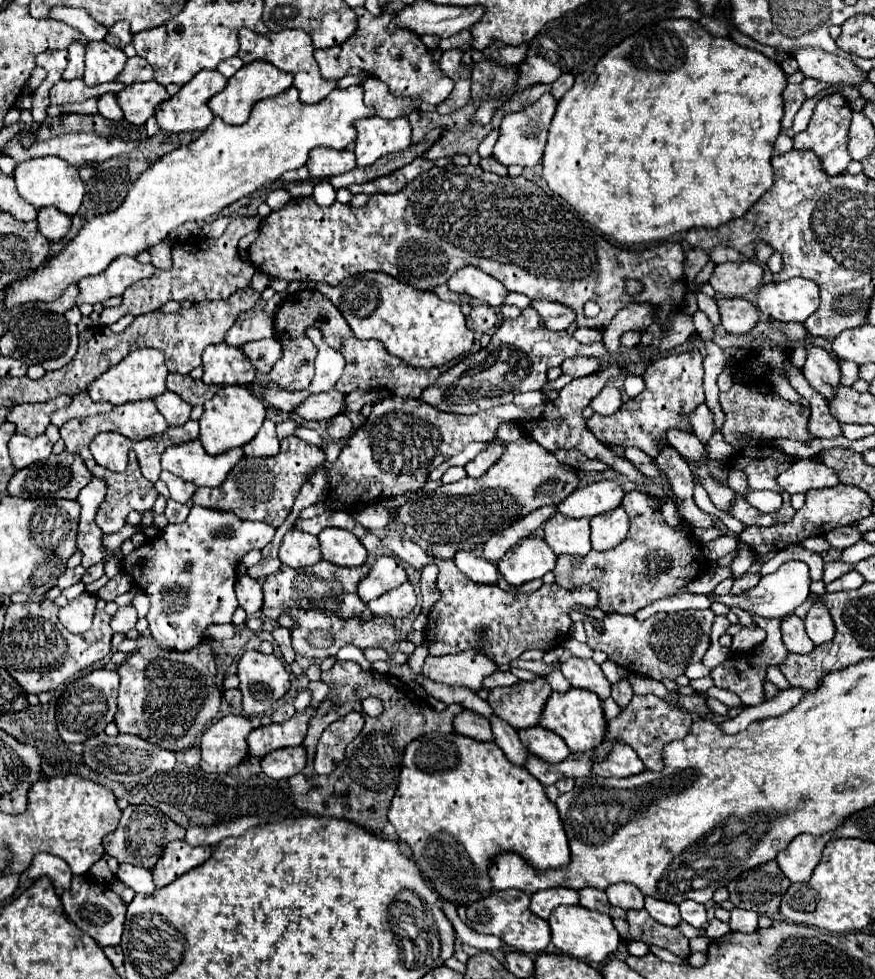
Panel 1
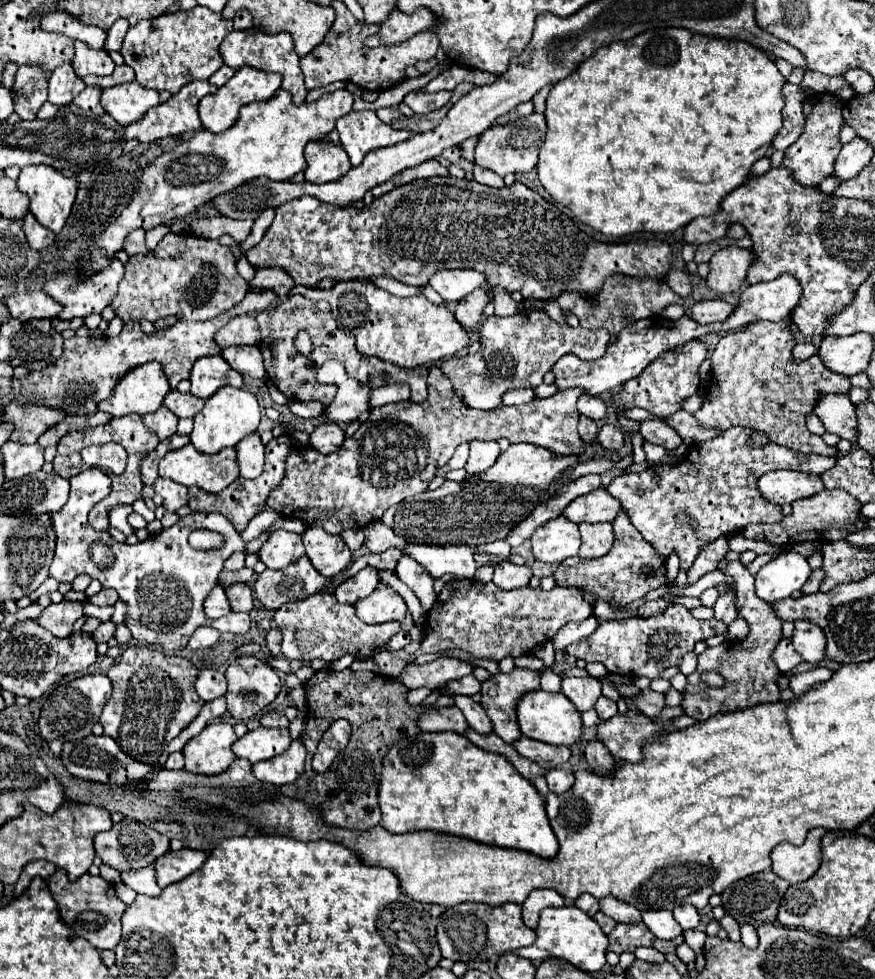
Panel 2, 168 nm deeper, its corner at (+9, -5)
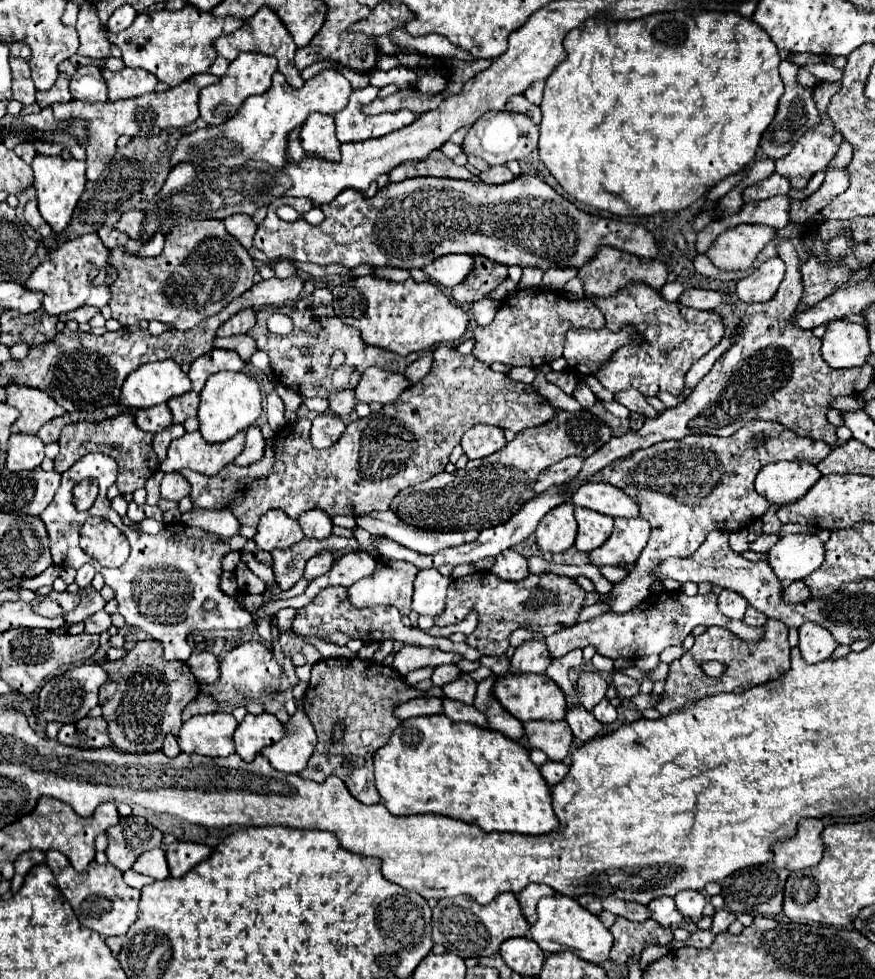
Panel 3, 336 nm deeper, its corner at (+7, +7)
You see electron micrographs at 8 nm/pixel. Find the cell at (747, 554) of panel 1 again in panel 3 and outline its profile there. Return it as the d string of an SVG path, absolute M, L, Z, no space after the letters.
M762 534L762 536L758 536L756 542L750 544L750 550L754 550L754 552L768 552L768 548L774 542L778 542L778 536L776 534Z

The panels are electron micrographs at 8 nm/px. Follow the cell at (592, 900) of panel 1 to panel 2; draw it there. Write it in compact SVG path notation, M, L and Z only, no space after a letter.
M582 894L576 902L574 902L580 910L584 910L588 916L594 916L598 912L598 900L592 898L590 894Z

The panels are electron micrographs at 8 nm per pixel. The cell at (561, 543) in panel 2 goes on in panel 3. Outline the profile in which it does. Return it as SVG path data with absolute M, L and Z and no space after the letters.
M564 502L550 510L536 528L536 544L544 554L562 554L566 552L576 538L578 522L574 516L574 506Z

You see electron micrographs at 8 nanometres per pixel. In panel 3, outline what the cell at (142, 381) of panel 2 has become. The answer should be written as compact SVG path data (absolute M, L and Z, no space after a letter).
M158 360L142 364L124 380L118 402L126 408L152 408L168 402L172 396L190 392L190 378L174 360Z

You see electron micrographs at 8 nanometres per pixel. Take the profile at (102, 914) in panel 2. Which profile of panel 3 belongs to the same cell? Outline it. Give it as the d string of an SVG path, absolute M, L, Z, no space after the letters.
M48 850L46 852L46 864L54 872L58 888L62 890L62 894L70 902L70 906L72 906L76 918L80 920L80 924L98 932L102 938L124 936L128 932L128 928L136 920L140 890L124 884L122 872L116 866L90 862L84 872L76 872L72 868L72 864L68 862L68 858L58 850Z

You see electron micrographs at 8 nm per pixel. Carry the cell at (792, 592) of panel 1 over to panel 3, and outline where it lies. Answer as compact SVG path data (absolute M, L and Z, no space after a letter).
M814 534L780 538L768 552L770 568L778 580L804 580L824 562L824 544Z

